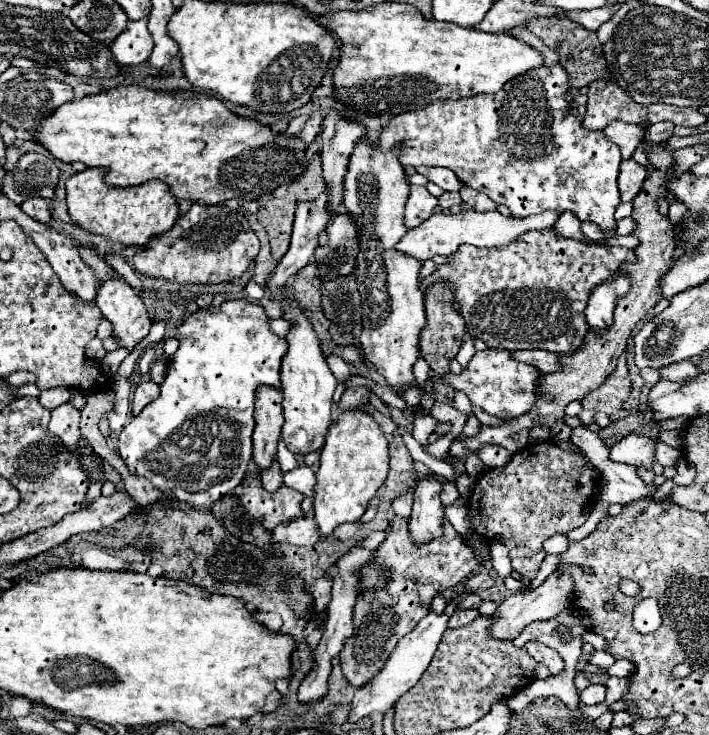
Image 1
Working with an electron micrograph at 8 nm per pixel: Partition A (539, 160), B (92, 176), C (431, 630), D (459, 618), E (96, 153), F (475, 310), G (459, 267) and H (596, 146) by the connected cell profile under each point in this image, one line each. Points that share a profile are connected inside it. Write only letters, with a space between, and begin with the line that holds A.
A H
B
C
D
E
F G

